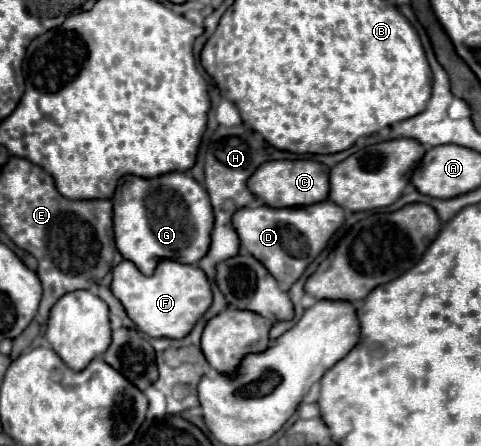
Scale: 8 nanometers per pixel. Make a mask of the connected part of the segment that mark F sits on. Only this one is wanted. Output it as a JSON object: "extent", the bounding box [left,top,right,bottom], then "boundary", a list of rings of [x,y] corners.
{"extent":[110,260,212,338],"boundary":[[[122,260],[112,268],[110,290],[120,300],[136,328],[152,338],[186,336],[212,302],[206,274],[196,264],[180,264],[176,260],[162,260],[152,276],[144,276],[130,260]]]}

